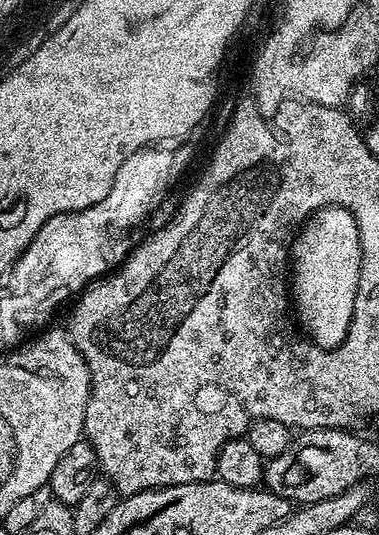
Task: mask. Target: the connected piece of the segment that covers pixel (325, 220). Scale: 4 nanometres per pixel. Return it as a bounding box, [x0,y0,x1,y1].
[291,205,361,350]

